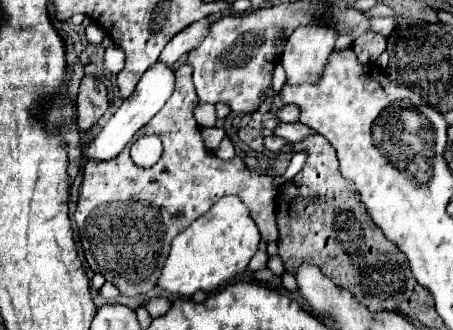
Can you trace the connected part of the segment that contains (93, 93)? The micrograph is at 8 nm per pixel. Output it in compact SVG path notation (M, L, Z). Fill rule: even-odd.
M87 74L83 78L87 80L85 82L85 79L82 79L80 82L76 97L76 126L79 130L89 130L104 115L109 106L109 98L105 85L97 76ZM88 87L89 90L86 90Z

